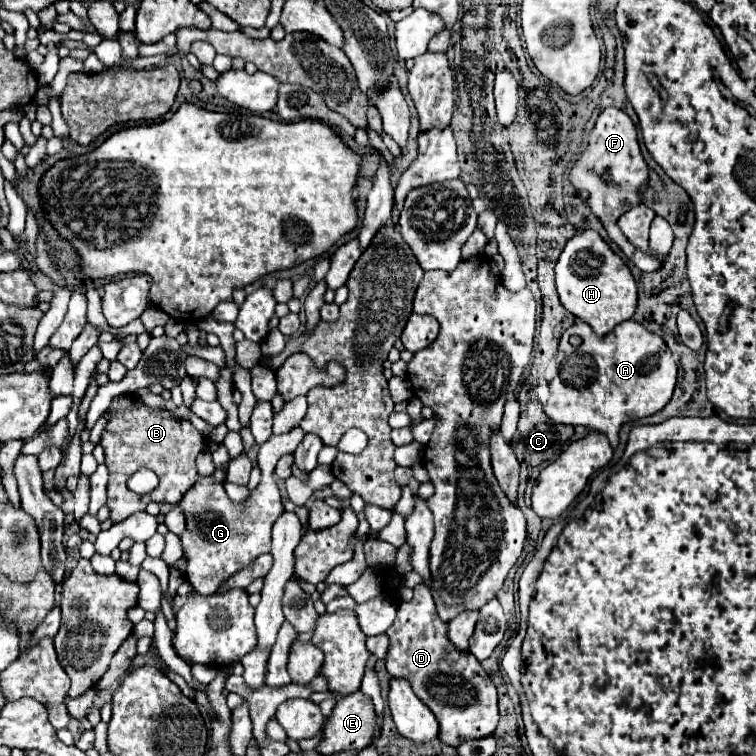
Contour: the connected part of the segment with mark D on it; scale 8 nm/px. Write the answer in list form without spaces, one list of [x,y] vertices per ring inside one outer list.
[[[414,587],[412,601],[398,605],[396,621],[386,631],[390,647],[386,669],[392,677],[408,679],[414,693],[432,709],[440,723],[440,741],[458,747],[462,741],[492,735],[498,725],[496,687],[472,653],[458,651],[450,645],[448,625],[438,619],[430,587]]]

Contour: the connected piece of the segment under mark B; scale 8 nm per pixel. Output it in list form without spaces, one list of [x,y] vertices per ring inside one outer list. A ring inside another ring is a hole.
[[[116,397],[110,405],[110,411],[114,411],[112,419],[108,421],[100,439],[100,445],[106,451],[106,467],[110,471],[108,503],[106,503],[110,509],[110,519],[114,523],[124,521],[128,515],[136,511],[144,511],[150,501],[160,501],[160,503],[180,501],[184,493],[198,479],[196,457],[204,449],[204,437],[194,429],[192,423],[188,421],[180,423],[162,409],[152,409],[138,399]],[[142,467],[152,469],[160,479],[158,487],[148,495],[138,495],[130,491],[126,485],[132,473],[136,473]]]

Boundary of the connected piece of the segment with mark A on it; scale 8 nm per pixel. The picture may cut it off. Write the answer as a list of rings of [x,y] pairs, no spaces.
[[[632,319],[620,323],[612,333],[604,337],[596,335],[590,329],[590,325],[586,325],[584,321],[576,321],[570,329],[564,331],[560,339],[556,363],[558,363],[558,373],[550,381],[550,399],[544,407],[546,415],[556,423],[584,425],[588,429],[600,431],[610,439],[610,445],[614,449],[618,447],[618,431],[626,421],[648,417],[664,409],[664,405],[670,401],[674,393],[678,377],[678,365],[672,357],[672,351],[662,341],[662,337],[648,331],[644,325]]]

